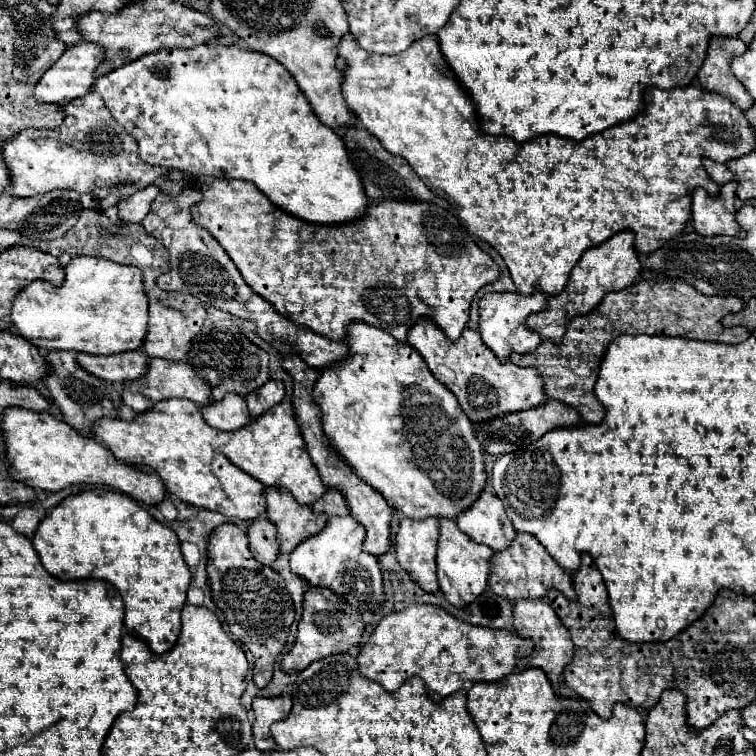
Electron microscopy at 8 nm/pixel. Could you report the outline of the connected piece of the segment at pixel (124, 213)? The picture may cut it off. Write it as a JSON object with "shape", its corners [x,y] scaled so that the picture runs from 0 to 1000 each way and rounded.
{"shape":[[[194,246],[189,251],[181,251],[173,259],[165,259],[157,265],[157,291],[160,294],[179,294],[187,296],[187,291],[192,288],[192,283],[200,275],[200,267],[208,262],[210,249],[205,246]]]}

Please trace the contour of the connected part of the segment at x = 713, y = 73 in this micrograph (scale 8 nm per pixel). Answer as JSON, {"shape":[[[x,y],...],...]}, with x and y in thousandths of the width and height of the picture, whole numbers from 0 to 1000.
{"shape":[[[946,48],[938,53],[935,74],[930,79],[930,87],[922,95],[919,108],[946,124],[962,127],[975,143],[988,146],[996,132],[983,116],[983,111],[970,101],[964,90],[964,79],[970,74],[978,74],[988,66],[988,58],[983,58],[978,50],[962,50],[962,48]]]}

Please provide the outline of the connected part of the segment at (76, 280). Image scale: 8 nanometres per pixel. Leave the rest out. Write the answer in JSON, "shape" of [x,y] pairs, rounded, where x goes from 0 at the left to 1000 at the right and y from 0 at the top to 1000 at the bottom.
{"shape":[[[123,339],[97,341],[86,354],[86,373],[81,378],[70,378],[62,370],[44,370],[25,386],[25,392],[20,392],[15,405],[15,429],[25,444],[49,460],[102,463],[115,468],[155,468],[181,463],[194,439],[194,392],[189,386],[187,357]]]}

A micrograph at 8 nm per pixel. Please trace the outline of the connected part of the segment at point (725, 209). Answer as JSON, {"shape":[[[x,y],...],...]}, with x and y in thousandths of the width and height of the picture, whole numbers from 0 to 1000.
{"shape":[[[962,241],[951,249],[951,257],[943,262],[933,249],[919,249],[914,267],[917,299],[930,312],[962,310],[975,312],[980,307],[972,291],[972,241]]]}

